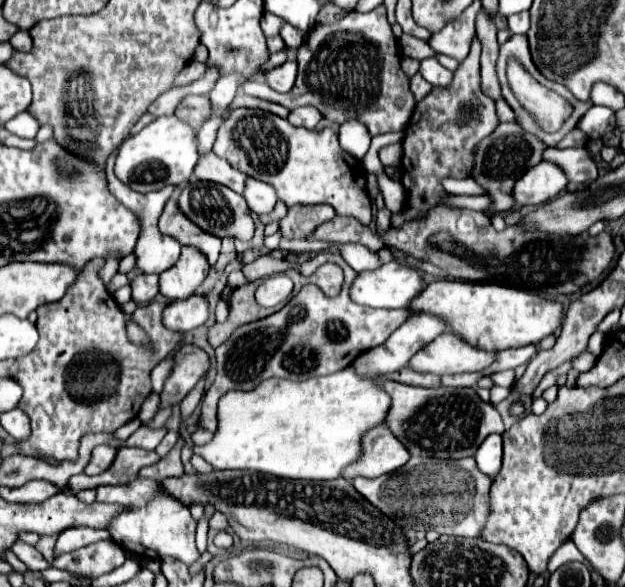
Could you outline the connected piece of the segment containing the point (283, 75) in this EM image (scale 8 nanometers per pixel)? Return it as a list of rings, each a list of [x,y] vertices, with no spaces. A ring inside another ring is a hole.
[[[286,60],[282,66],[266,72],[266,82],[276,92],[288,92],[296,80],[296,60]]]

